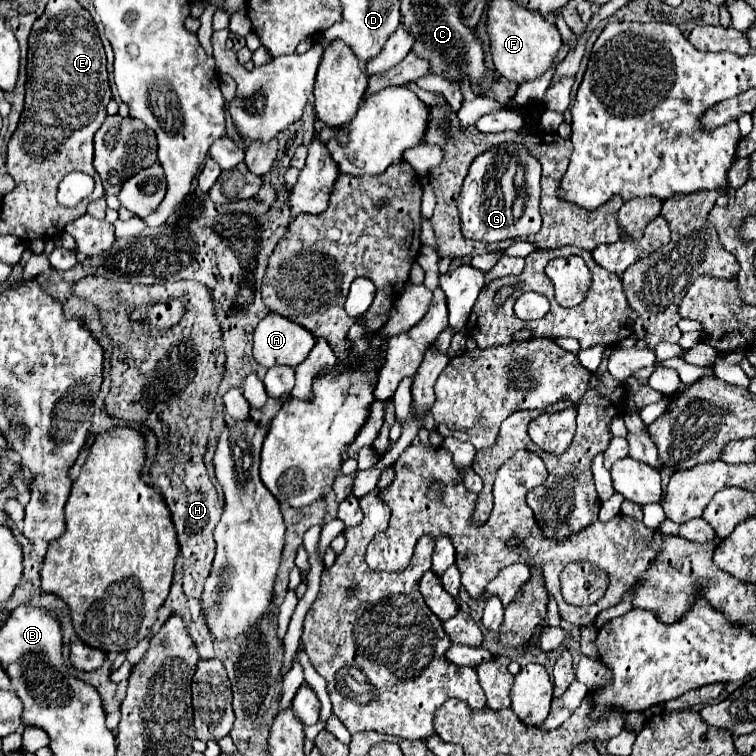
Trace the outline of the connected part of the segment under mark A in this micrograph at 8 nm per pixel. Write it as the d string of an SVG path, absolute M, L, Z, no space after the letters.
M268 314L254 330L252 354L264 368L280 364L296 368L304 362L314 344L316 340L306 328L286 320L280 314Z

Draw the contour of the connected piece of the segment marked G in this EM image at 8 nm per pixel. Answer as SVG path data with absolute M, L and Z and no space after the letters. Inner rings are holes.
M496 144L492 150L482 152L472 162L468 176L464 180L458 212L460 212L460 228L464 238L480 238L482 242L500 242L508 238L522 238L536 234L542 226L540 218L540 162L528 152L524 144ZM518 160L518 170L514 172L514 198L506 198L500 186L502 176L510 170L510 166Z

